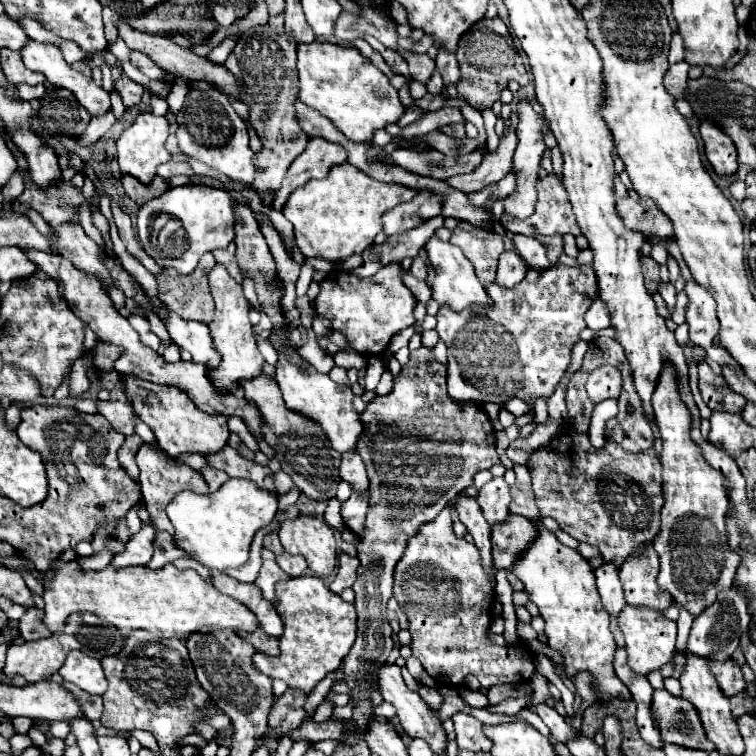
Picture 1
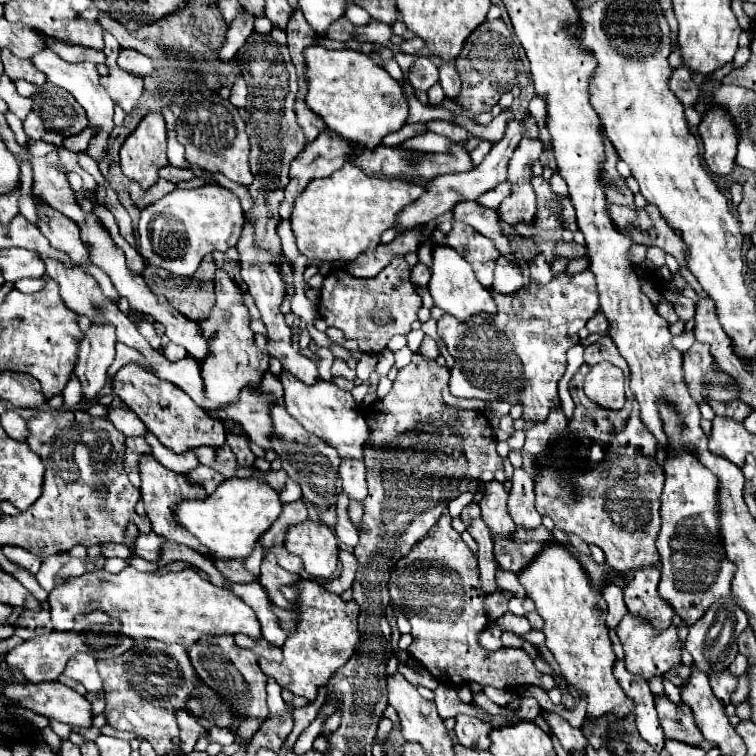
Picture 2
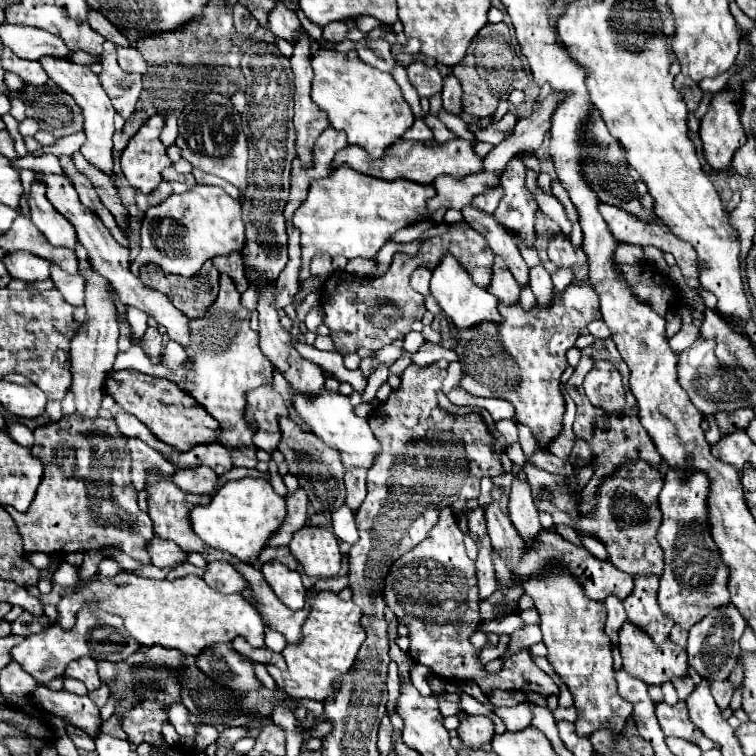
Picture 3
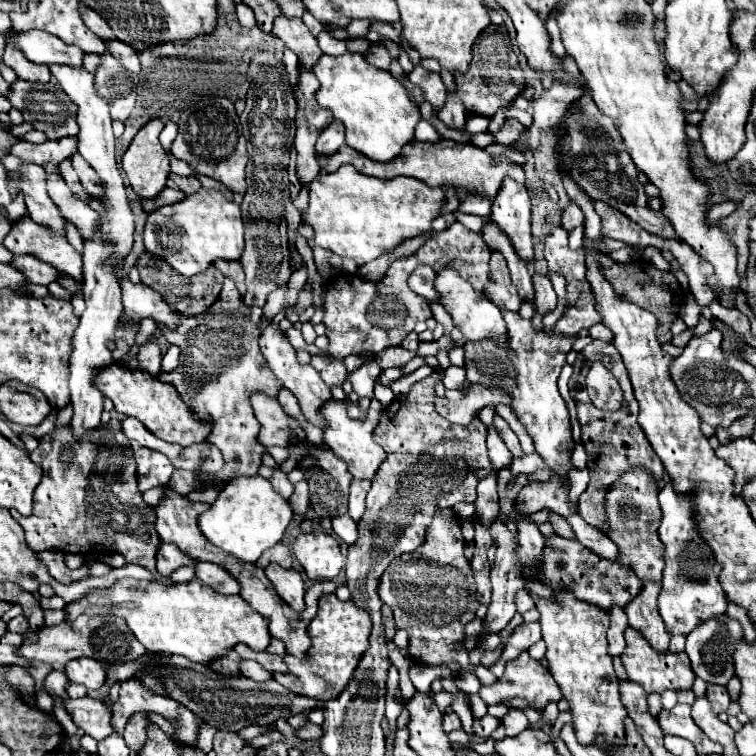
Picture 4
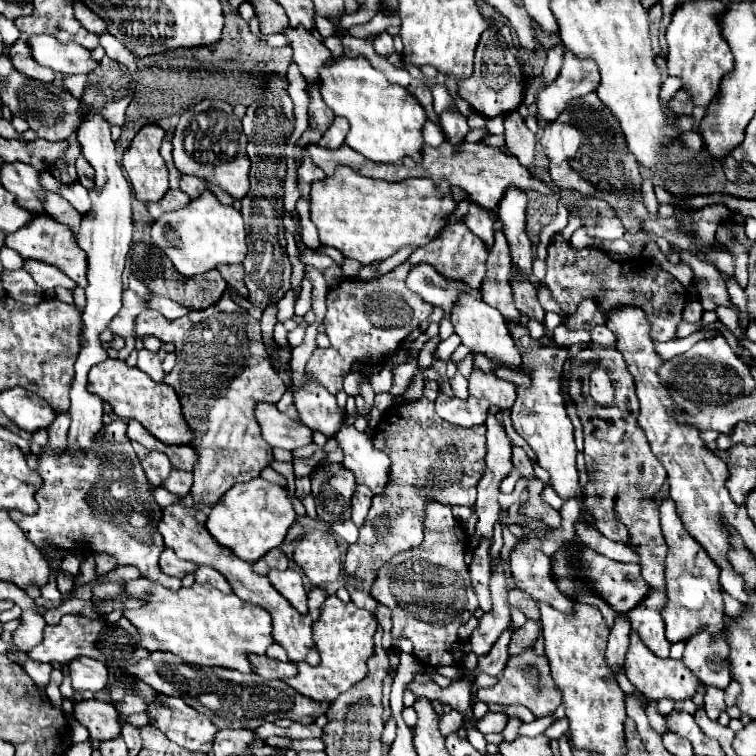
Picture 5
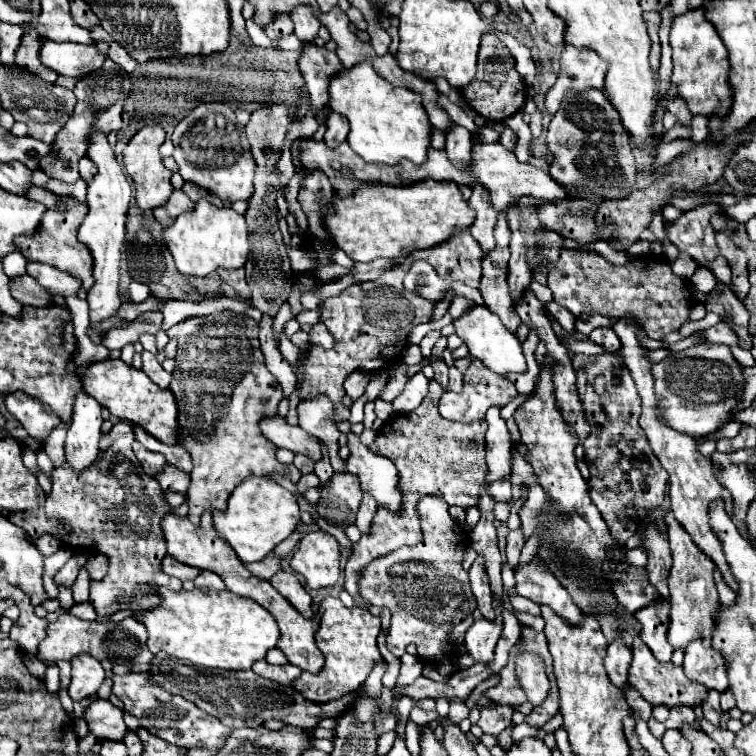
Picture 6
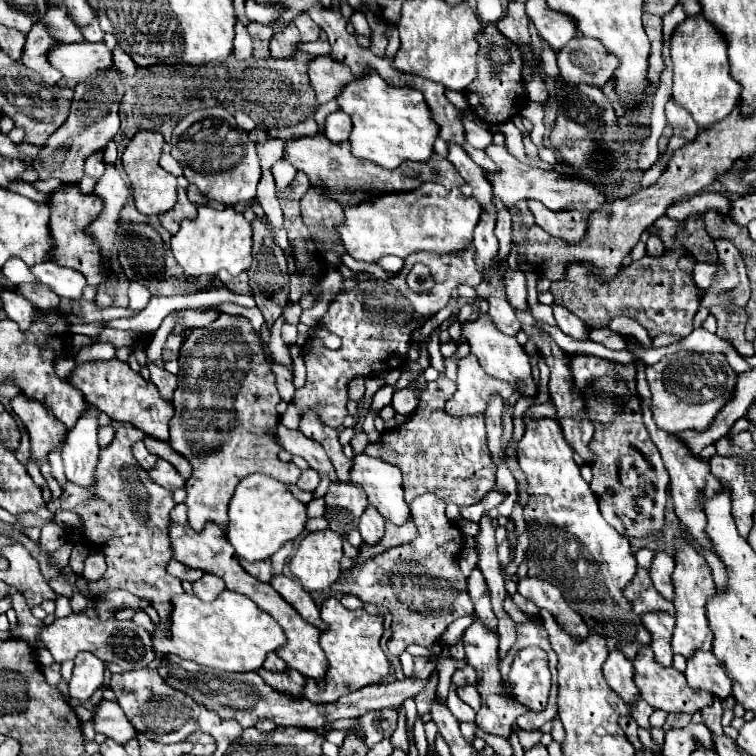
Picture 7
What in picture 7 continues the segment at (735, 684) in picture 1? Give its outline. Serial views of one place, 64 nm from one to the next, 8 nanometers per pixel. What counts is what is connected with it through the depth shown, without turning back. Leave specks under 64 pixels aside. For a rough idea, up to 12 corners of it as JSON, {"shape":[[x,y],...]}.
{"shape":[[720,700],[704,708],[702,720],[710,732],[722,734]]}

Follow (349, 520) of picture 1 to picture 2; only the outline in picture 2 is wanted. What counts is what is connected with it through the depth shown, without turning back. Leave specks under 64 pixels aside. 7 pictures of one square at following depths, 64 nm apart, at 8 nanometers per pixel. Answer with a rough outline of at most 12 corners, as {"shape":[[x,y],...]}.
{"shape":[[352,500],[348,518],[354,526],[360,526],[364,516],[362,502]]}

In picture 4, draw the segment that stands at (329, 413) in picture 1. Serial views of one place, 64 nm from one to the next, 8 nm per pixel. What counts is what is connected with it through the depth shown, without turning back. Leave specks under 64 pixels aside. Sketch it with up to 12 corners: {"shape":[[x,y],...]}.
{"shape":[[346,400],[320,408],[324,442],[354,478],[370,480],[386,452],[373,440],[384,409],[353,420]]}

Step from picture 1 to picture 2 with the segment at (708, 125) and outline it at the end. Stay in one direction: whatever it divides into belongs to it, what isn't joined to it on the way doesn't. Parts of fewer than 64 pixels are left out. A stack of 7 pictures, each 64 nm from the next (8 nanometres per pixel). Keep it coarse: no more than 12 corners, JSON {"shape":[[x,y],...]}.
{"shape":[[710,110],[700,126],[704,160],[730,174],[740,140],[732,118]]}

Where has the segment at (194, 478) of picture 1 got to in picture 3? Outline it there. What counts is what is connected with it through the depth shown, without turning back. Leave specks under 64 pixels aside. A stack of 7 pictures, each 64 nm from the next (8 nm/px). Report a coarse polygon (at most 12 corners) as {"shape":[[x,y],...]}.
{"shape":[[146,472],[154,534],[186,552],[210,550],[194,536],[188,510],[206,496],[180,490],[172,476]]}

